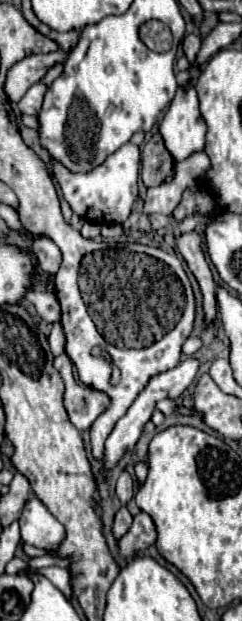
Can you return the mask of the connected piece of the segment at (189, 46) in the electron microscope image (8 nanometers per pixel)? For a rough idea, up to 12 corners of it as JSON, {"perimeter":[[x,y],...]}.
{"perimeter":[[186,35],[182,45],[188,61],[194,63],[202,45],[198,35]]}

